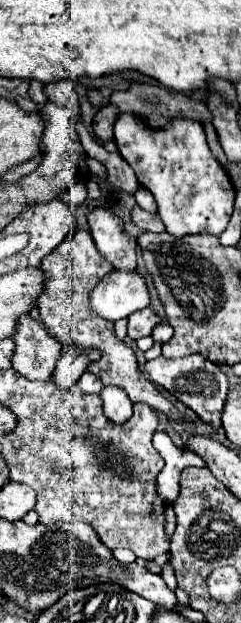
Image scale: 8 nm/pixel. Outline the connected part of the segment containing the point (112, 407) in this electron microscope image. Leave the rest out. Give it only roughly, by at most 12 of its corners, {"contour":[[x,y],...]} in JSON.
{"contour":[[103,387],[105,415],[125,423],[133,405],[125,391]]}

